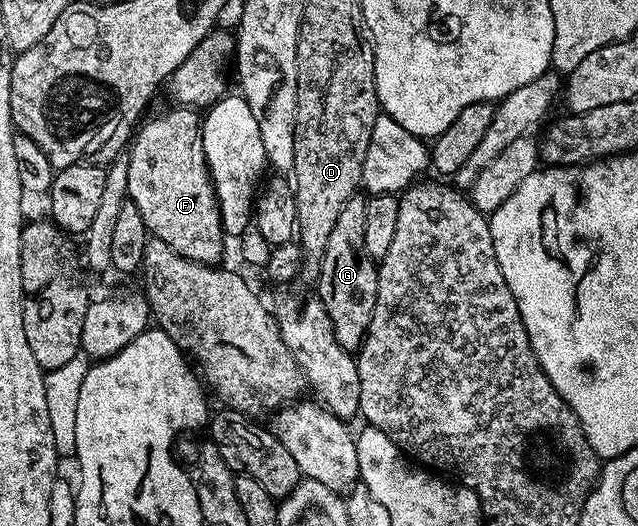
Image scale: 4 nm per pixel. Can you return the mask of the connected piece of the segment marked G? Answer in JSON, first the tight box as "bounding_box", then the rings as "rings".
{"bounding_box":[316,193,378,353],"rings":[[[358,193],[348,200],[344,209],[340,209],[340,217],[336,217],[332,233],[328,233],[328,249],[324,249],[316,280],[316,295],[331,318],[336,340],[343,349],[351,353],[357,352],[361,347],[372,321],[372,309],[376,309],[378,268],[368,249],[364,249],[365,209],[366,199]]]}

